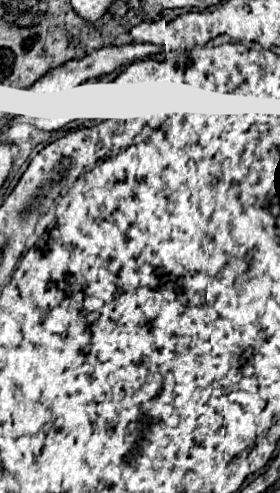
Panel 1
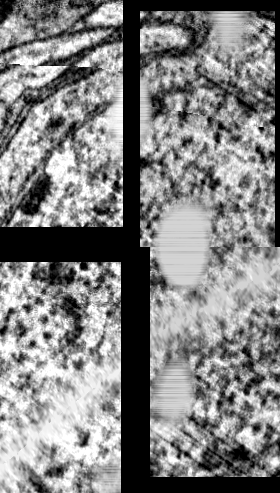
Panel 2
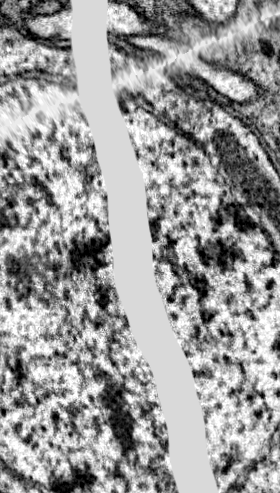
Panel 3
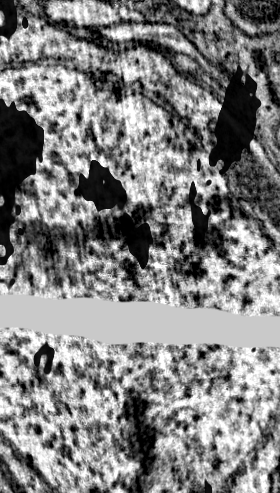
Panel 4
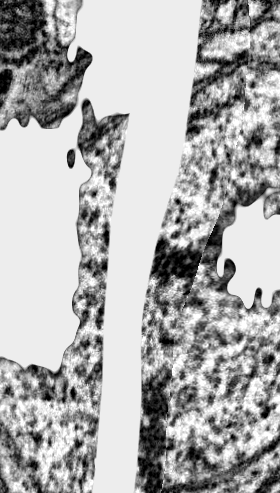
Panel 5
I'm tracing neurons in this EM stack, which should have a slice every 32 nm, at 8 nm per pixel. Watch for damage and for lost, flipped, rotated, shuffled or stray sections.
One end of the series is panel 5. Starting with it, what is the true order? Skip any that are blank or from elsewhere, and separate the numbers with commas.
5, 4, 3, 1, 2

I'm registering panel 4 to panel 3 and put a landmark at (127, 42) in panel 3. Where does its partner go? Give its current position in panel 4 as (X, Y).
(109, 34)

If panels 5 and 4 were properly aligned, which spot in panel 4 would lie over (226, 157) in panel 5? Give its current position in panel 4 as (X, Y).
(81, 121)

